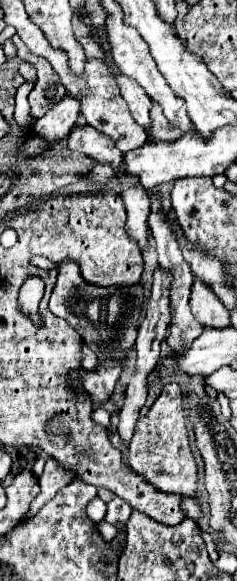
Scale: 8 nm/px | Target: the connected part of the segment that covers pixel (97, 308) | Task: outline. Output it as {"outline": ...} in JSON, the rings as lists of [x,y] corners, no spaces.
{"outline":[[[62,263],[60,265],[60,275],[58,275],[58,283],[52,291],[50,297],[50,311],[56,317],[66,319],[84,339],[84,343],[94,351],[100,353],[102,349],[108,351],[108,355],[112,355],[112,361],[120,361],[124,359],[124,351],[134,349],[134,341],[136,341],[136,333],[138,333],[138,307],[142,305],[144,293],[140,287],[124,287],[122,291],[122,301],[124,301],[124,315],[120,315],[118,325],[108,325],[108,311],[106,311],[106,303],[110,303],[110,297],[114,297],[114,293],[118,293],[118,289],[102,289],[102,287],[92,287],[88,283],[84,283],[80,269],[76,267],[76,263]]]}

